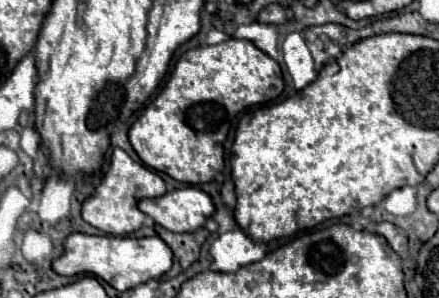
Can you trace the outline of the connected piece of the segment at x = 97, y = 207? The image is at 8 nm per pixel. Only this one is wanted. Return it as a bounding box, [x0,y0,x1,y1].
[83,148,167,236]

